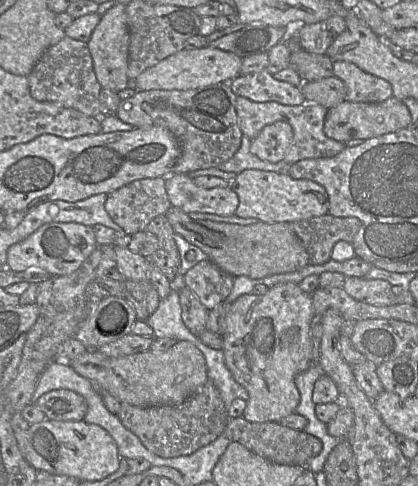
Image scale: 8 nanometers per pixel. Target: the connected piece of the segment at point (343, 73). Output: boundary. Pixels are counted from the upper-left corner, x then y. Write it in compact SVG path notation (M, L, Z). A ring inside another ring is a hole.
M348 61L333 62L334 76L347 86L346 100L376 103L393 96L392 85L385 79L367 73Z

